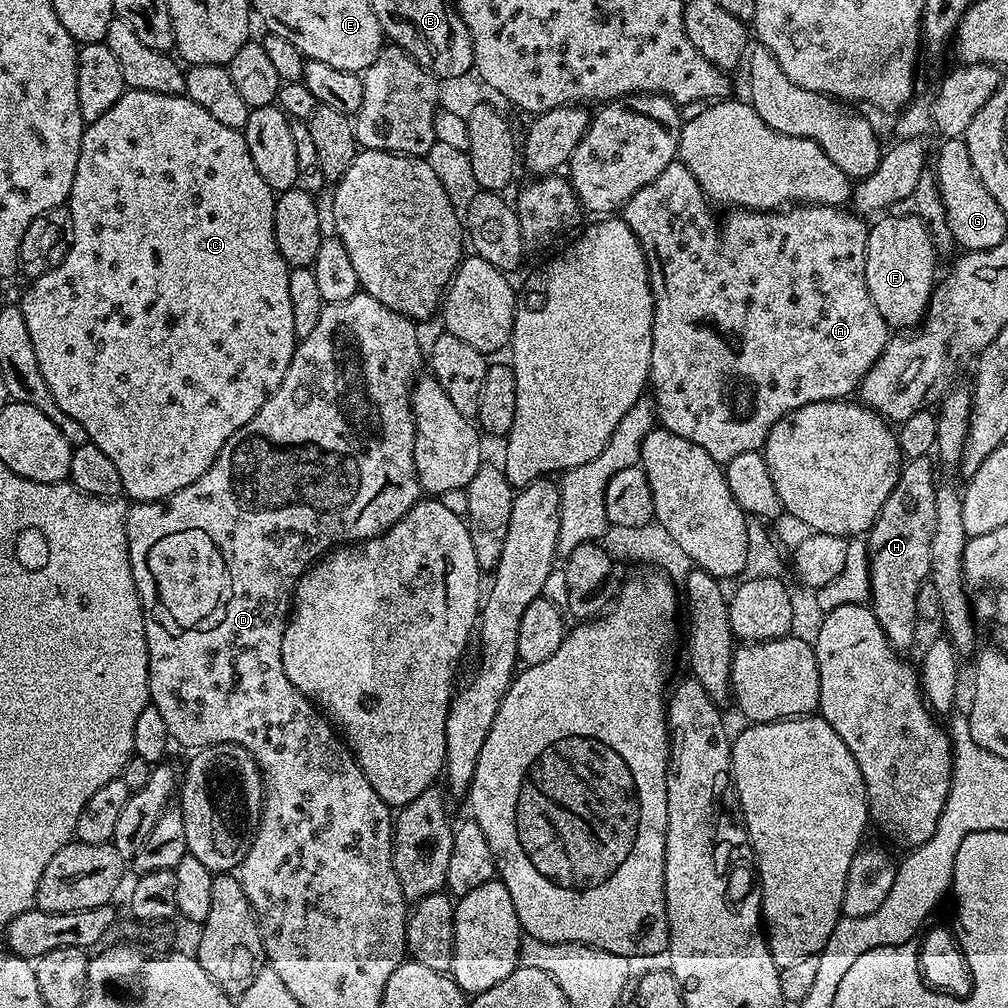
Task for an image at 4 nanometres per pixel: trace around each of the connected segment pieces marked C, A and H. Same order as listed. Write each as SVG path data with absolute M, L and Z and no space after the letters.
M128 90L118 98L118 102L114 102L114 106L110 106L110 110L106 110L106 114L102 114L102 118L91 121L85 127L82 146L78 154L78 170L74 174L74 186L66 205L67 211L72 211L72 240L70 239L68 244L68 253L64 255L60 264L49 267L47 269L49 272L42 273L28 289L26 287L23 289L18 307L26 318L26 327L30 330L30 342L34 342L34 354L38 354L38 370L42 370L42 378L46 378L46 386L50 386L50 394L54 394L54 402L58 402L58 406L62 406L62 410L70 414L70 418L75 418L86 429L89 441L94 446L98 446L98 449L114 462L121 479L123 495L129 501L166 500L178 490L182 490L182 486L190 486L190 482L202 478L202 474L206 474L206 470L210 470L210 466L218 458L222 446L226 446L230 434L242 430L242 426L246 426L246 422L250 422L250 418L254 418L254 414L262 410L262 402L266 402L266 398L270 398L270 394L278 390L282 378L286 378L286 366L290 366L290 358L294 354L298 341L294 334L294 306L290 306L290 278L288 277L290 265L282 258L278 250L278 242L274 238L276 198L277 193L273 192L266 178L258 174L258 166L254 166L254 158L250 158L250 150L246 146L243 131L239 128L222 126L222 122L210 118L210 114L202 110L202 106L198 106L185 95L171 96L170 94L154 94L146 90L137 92Z
M673 162L666 166L666 170L662 170L662 174L658 174L658 178L654 178L654 182L642 186L638 194L630 197L622 209L622 218L640 240L640 248L648 259L648 274L652 281L652 357L648 379L659 427L702 446L702 450L706 450L706 454L710 454L717 462L727 462L730 458L738 458L738 454L763 449L768 432L787 412L814 402L851 397L859 389L865 374L883 354L890 339L890 329L882 314L878 314L866 286L869 225L855 211L845 210L835 204L800 204L771 212L732 210L720 232L712 217L711 207L713 205L698 186L694 174L690 174L685 164Z
M904 466L878 518L866 536L871 559L872 613L878 618L886 638L897 650L905 650L916 640L916 599L920 585L929 579L930 546L936 529L936 472L928 466Z

